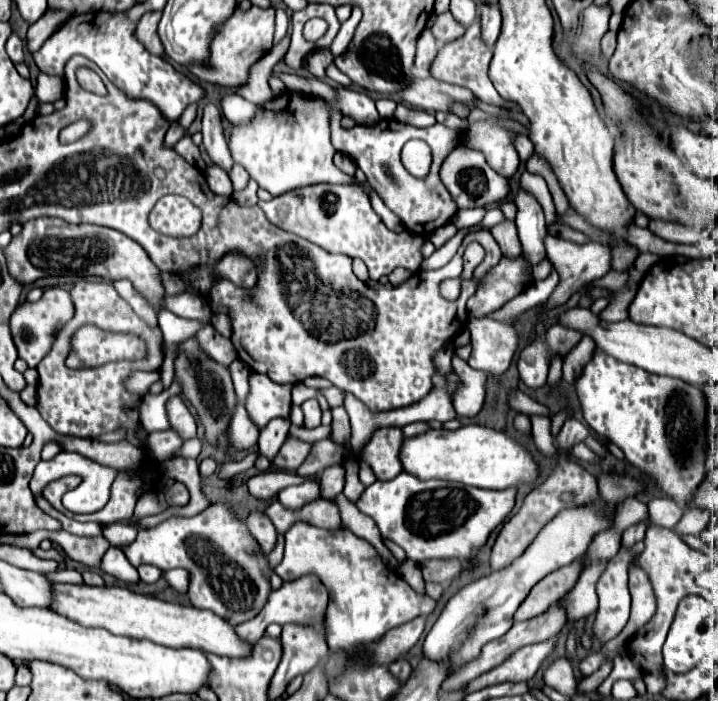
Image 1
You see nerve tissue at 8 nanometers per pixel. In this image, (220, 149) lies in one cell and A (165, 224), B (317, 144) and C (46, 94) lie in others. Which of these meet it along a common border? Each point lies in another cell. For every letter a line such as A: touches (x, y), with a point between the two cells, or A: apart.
A: apart
B: touches (230, 151)
C: apart

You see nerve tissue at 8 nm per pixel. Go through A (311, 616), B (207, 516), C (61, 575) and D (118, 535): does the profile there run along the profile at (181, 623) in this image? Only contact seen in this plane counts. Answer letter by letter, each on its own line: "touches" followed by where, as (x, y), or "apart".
A: touches (243, 637)
B: touches (214, 613)
C: touches (69, 583)
D: apart

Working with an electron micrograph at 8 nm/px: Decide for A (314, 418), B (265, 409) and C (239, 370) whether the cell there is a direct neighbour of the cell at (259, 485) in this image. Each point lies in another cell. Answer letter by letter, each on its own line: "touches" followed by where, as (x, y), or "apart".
A: apart
B: apart
C: apart

